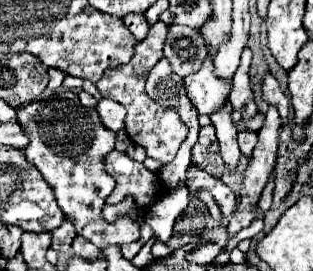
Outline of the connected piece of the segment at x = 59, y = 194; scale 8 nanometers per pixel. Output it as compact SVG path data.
M64 91L52 95L50 99L20 107L18 123L30 139L24 151L28 163L32 163L54 189L60 209L74 223L80 237L88 239L98 249L140 239L140 225L132 217L120 215L114 223L108 223L102 217L102 207L114 191L112 177L104 173L104 153L114 149L116 135L108 133L108 129L100 125L96 109L84 107L74 91Z

